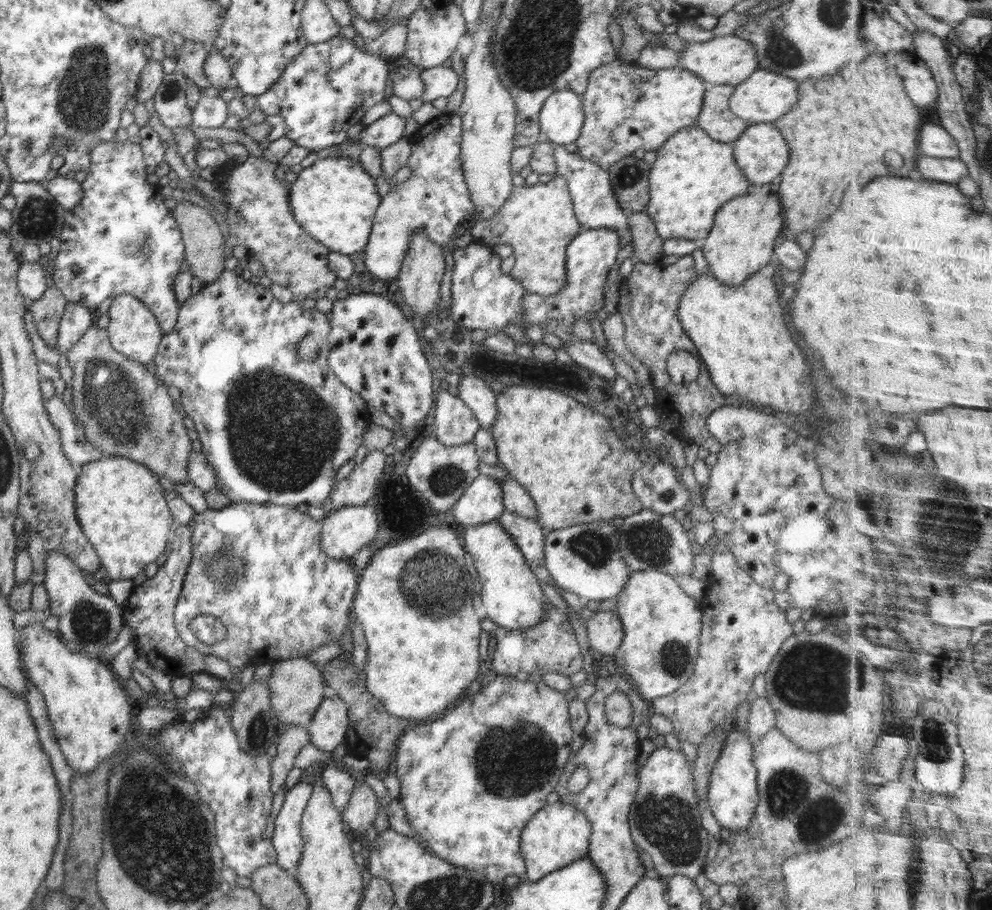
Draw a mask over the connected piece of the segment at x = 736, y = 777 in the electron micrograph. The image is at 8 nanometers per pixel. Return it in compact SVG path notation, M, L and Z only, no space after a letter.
M737 729L730 731L725 737L722 752L710 775L708 806L720 826L731 831L741 831L749 827L758 807L758 771L753 763L752 742L753 739L747 733Z

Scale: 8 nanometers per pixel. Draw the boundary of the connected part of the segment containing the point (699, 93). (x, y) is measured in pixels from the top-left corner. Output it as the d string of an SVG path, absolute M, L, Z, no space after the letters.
M619 57L614 62L596 68L590 73L584 94L580 96L584 114L580 136L575 140L579 155L602 167L616 164L621 158L632 158L638 148L656 150L673 134L684 127L695 124L704 104L708 84L685 69L664 68L662 70L643 68L628 64Z

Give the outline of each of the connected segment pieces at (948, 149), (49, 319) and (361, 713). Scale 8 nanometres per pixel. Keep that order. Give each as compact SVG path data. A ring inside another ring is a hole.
M926 124L926 132L922 132L922 152L931 157L958 159L961 146L944 125Z
M53 286L47 288L40 298L31 301L29 306L38 334L57 354L60 354L57 350L58 328L66 303L67 300L62 292Z
M350 658L334 659L323 666L321 671L325 684L336 690L347 704L349 726L344 744L348 752L355 754L356 758L365 758L369 763L368 771L375 776L380 778L390 773L394 769L397 742L412 725L410 720L390 714L384 705L367 691L365 672L356 671Z

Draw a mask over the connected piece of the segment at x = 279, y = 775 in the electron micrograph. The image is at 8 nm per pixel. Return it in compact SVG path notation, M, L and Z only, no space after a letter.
M286 724L286 731L277 737L277 754L271 763L271 791L272 795L278 794L289 778L288 773L294 767L300 749L310 744L310 735L307 727L297 724Z

